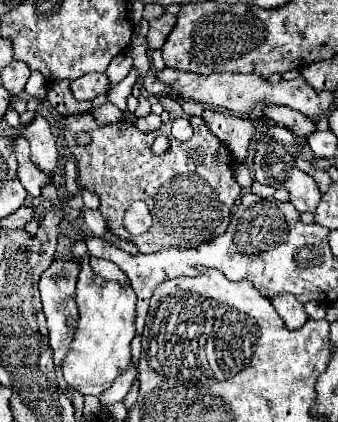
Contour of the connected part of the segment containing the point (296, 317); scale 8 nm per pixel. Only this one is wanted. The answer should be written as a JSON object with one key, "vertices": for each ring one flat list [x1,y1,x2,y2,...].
{"vertices":[[292,294,274,296,272,304,288,328,300,328,308,320,308,316,302,308,302,302,298,302]]}

